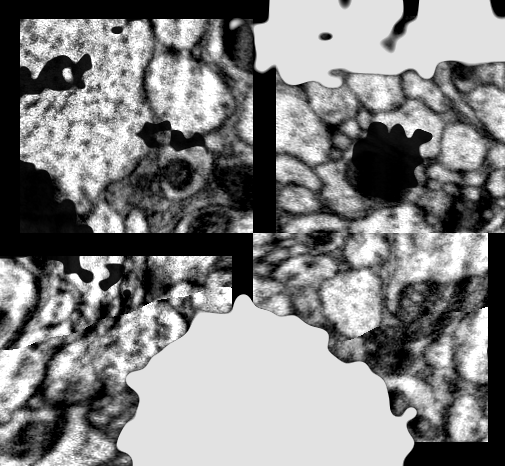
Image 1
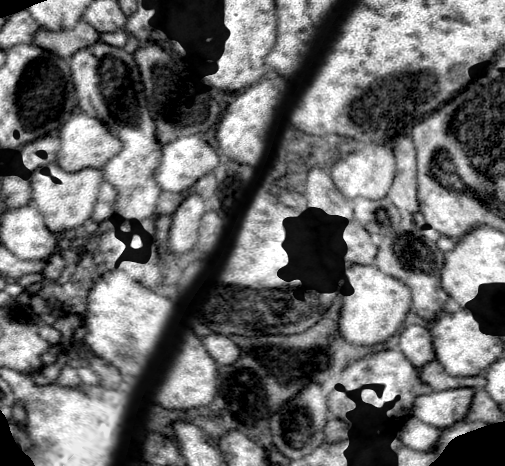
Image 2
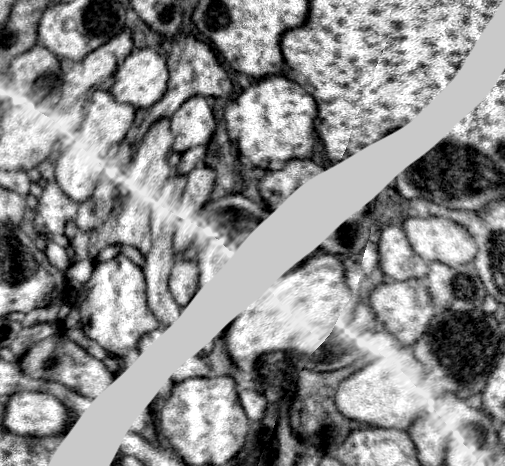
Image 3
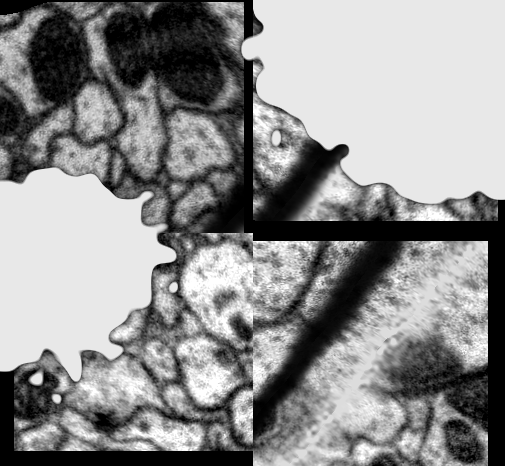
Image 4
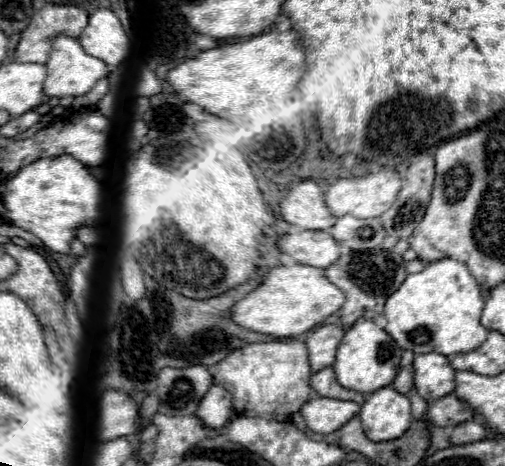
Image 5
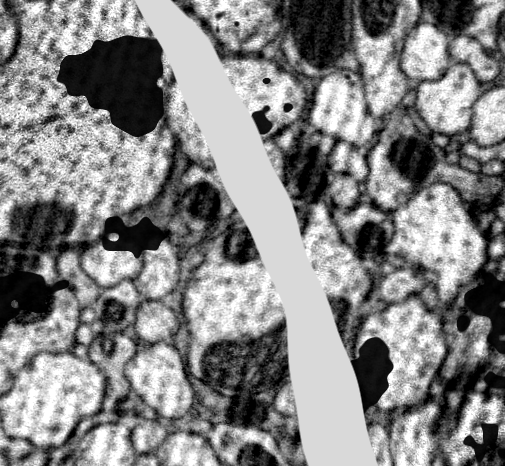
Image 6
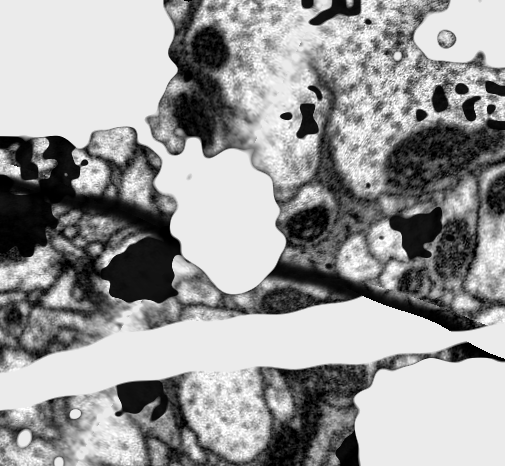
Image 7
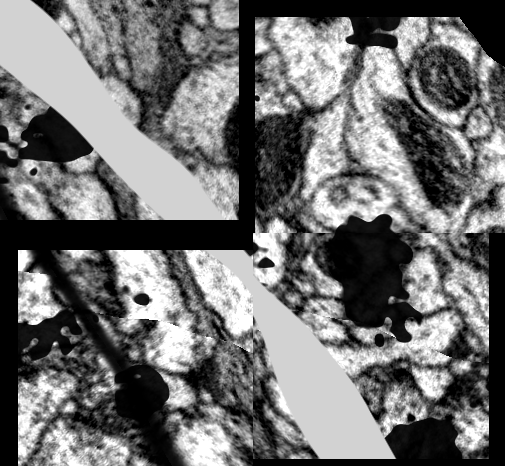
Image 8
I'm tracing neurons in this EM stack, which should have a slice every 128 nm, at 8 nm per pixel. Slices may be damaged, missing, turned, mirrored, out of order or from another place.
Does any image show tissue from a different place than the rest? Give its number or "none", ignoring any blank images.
8

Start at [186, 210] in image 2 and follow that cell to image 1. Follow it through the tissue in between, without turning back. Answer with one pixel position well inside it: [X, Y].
[285, 170]

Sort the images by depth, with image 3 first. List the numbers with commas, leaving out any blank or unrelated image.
3, 7, 5, 2, 4, 6, 1

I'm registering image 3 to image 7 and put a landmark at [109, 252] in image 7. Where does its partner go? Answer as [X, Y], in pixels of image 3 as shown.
[100, 273]

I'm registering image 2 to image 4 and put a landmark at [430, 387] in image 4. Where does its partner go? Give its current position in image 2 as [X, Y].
[413, 122]

